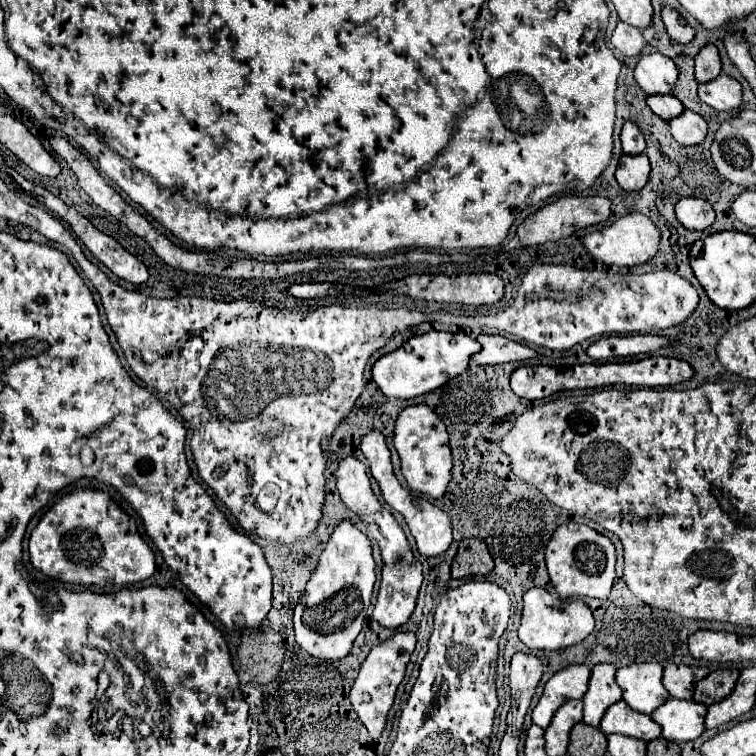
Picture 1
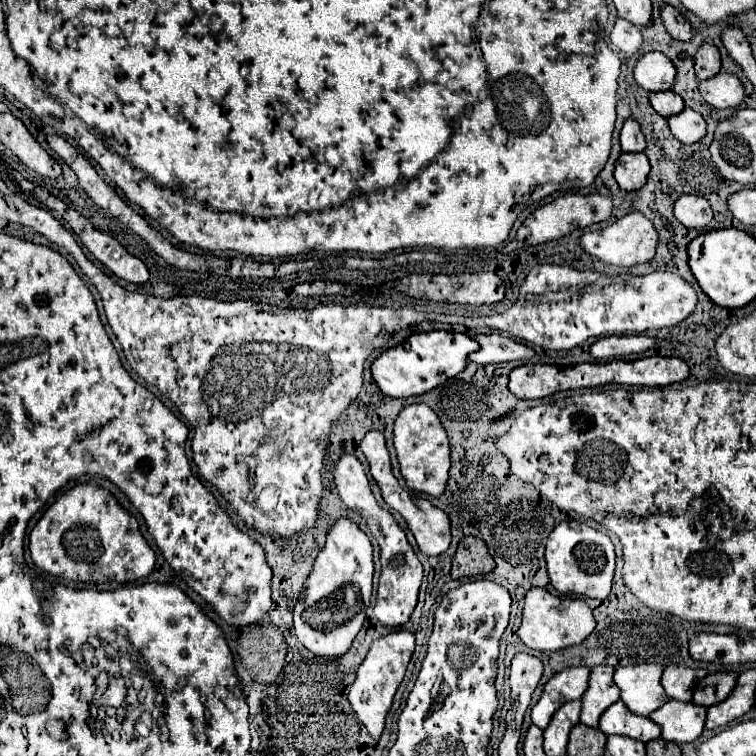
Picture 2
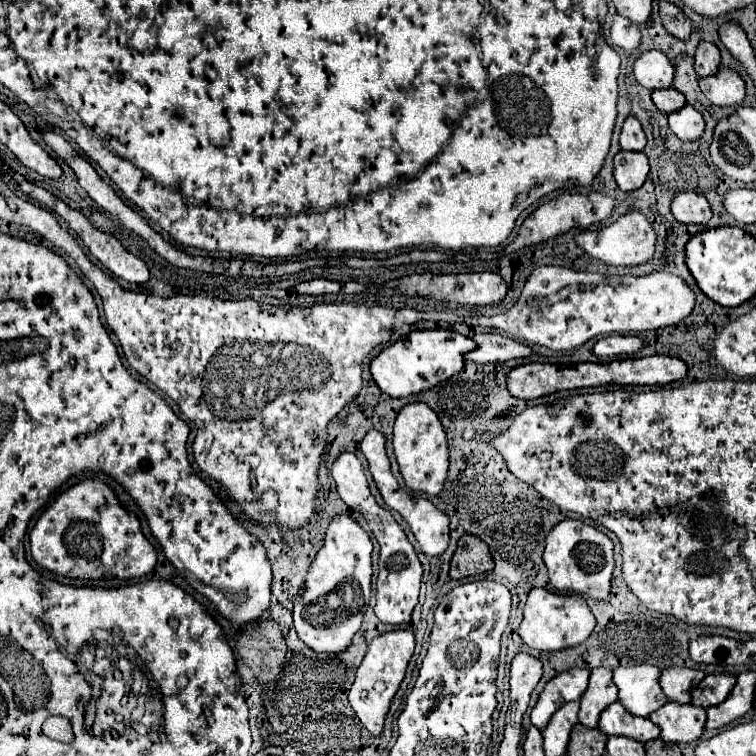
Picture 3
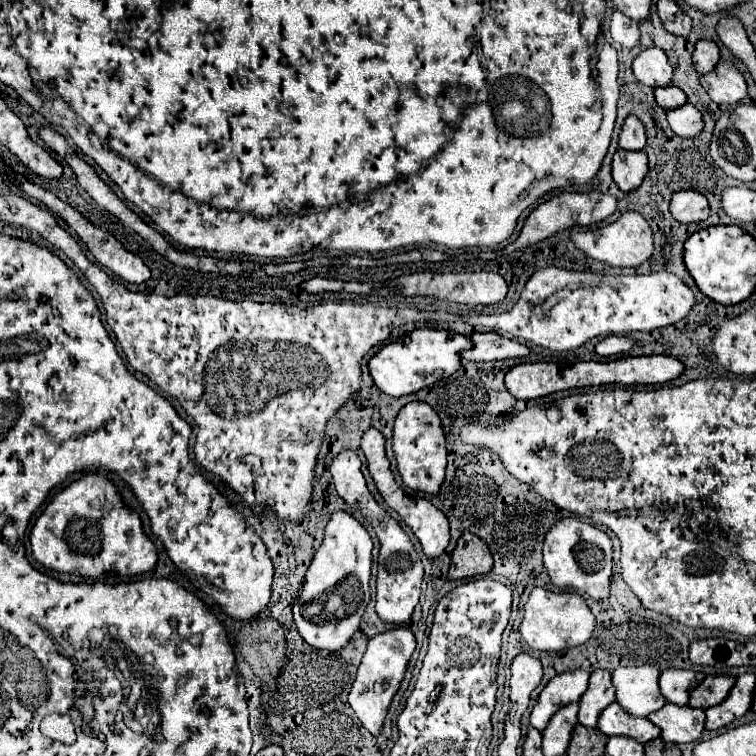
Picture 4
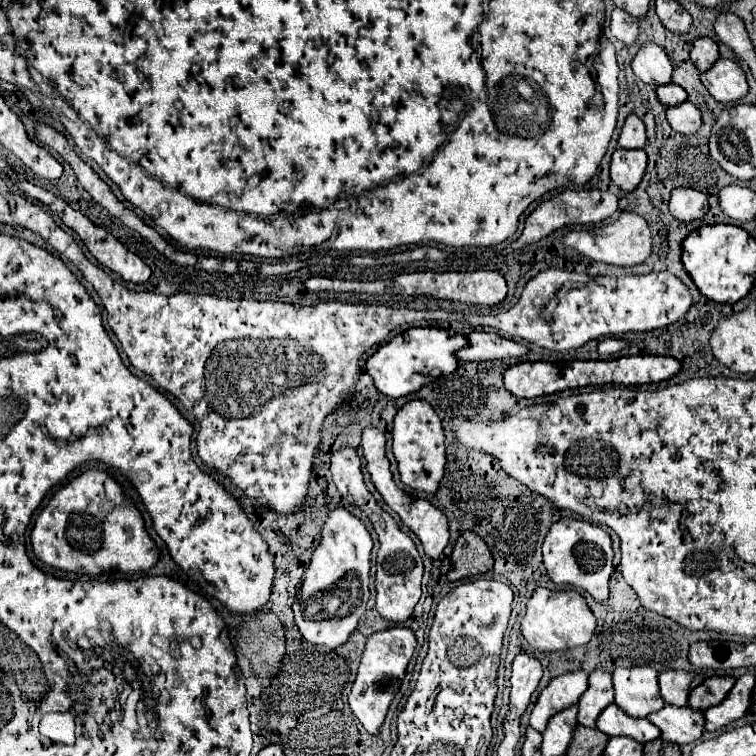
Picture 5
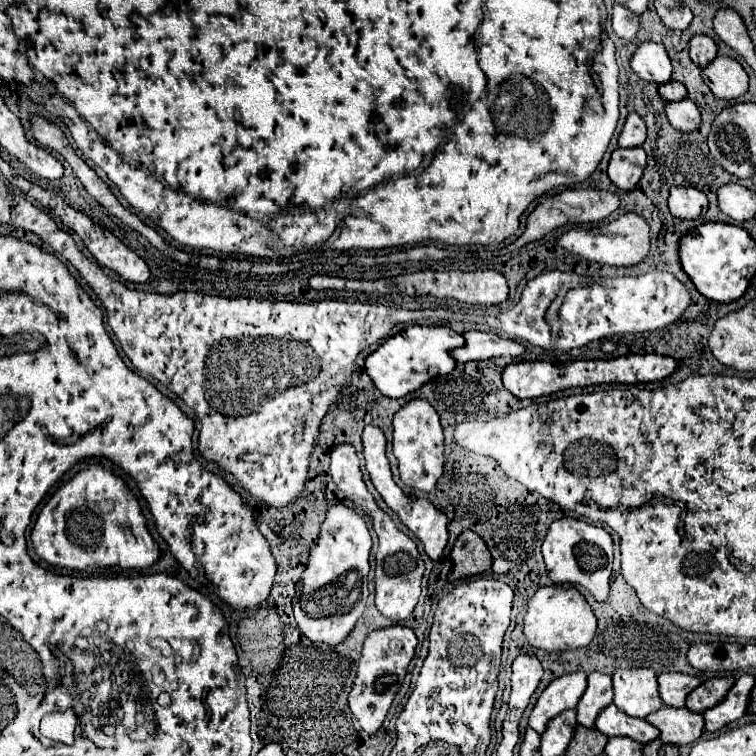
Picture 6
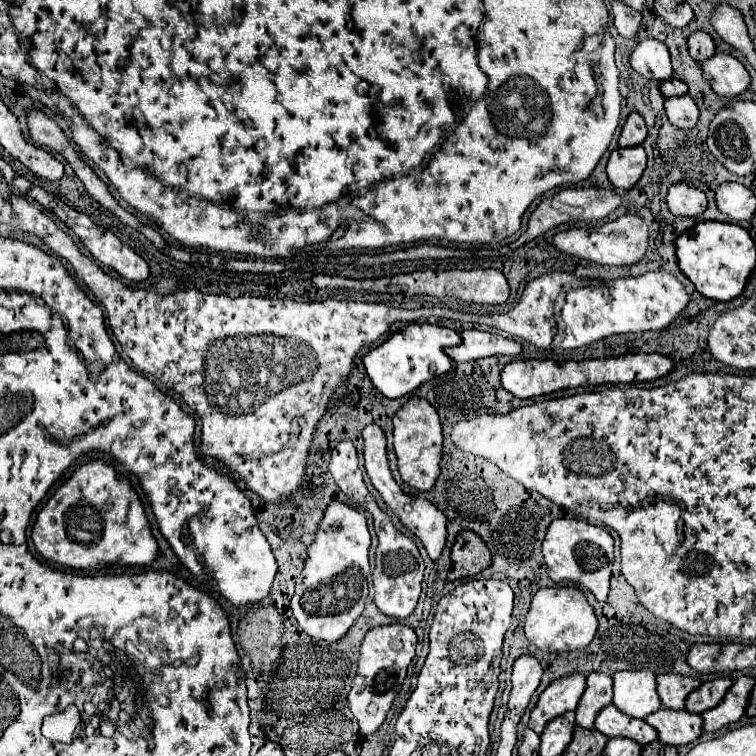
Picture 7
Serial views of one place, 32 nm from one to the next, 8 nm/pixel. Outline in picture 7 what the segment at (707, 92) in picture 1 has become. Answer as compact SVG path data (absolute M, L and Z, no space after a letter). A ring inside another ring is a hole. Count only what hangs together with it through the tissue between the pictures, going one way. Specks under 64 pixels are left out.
M716 52L712 58L702 62L706 78L710 78L712 90L720 96L738 96L750 84L750 74L734 56Z

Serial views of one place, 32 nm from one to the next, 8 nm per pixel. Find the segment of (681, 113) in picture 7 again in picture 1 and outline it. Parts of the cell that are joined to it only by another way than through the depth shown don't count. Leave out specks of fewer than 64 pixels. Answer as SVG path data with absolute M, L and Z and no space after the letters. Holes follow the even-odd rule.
M684 110L680 116L670 120L670 132L682 146L694 146L706 138L706 122L700 114Z

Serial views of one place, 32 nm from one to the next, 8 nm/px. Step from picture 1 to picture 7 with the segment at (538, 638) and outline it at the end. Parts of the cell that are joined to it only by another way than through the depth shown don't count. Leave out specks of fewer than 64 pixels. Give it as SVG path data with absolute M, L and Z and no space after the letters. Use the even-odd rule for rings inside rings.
M576 586L538 590L532 598L532 606L524 622L526 638L546 652L572 652L586 648L592 642L596 628L598 628L596 614L590 602L586 600L584 592Z

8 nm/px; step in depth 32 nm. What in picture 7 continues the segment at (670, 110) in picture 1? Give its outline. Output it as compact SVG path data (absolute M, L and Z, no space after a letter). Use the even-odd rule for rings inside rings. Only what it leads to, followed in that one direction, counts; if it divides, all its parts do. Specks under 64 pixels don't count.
M670 78L670 80L662 80L662 82L660 82L660 92L662 92L662 96L670 98L670 96L674 96L674 94L684 94L684 92L688 92L688 86L686 86L682 80L678 80L678 78Z

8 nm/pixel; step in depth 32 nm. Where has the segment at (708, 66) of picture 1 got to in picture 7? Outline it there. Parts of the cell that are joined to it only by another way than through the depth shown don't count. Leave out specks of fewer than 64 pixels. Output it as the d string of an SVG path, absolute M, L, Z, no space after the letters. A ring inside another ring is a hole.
M692 32L690 38L688 38L688 46L690 46L690 56L698 62L704 62L706 58L714 56L716 52L716 46L714 46L714 40L708 32Z

